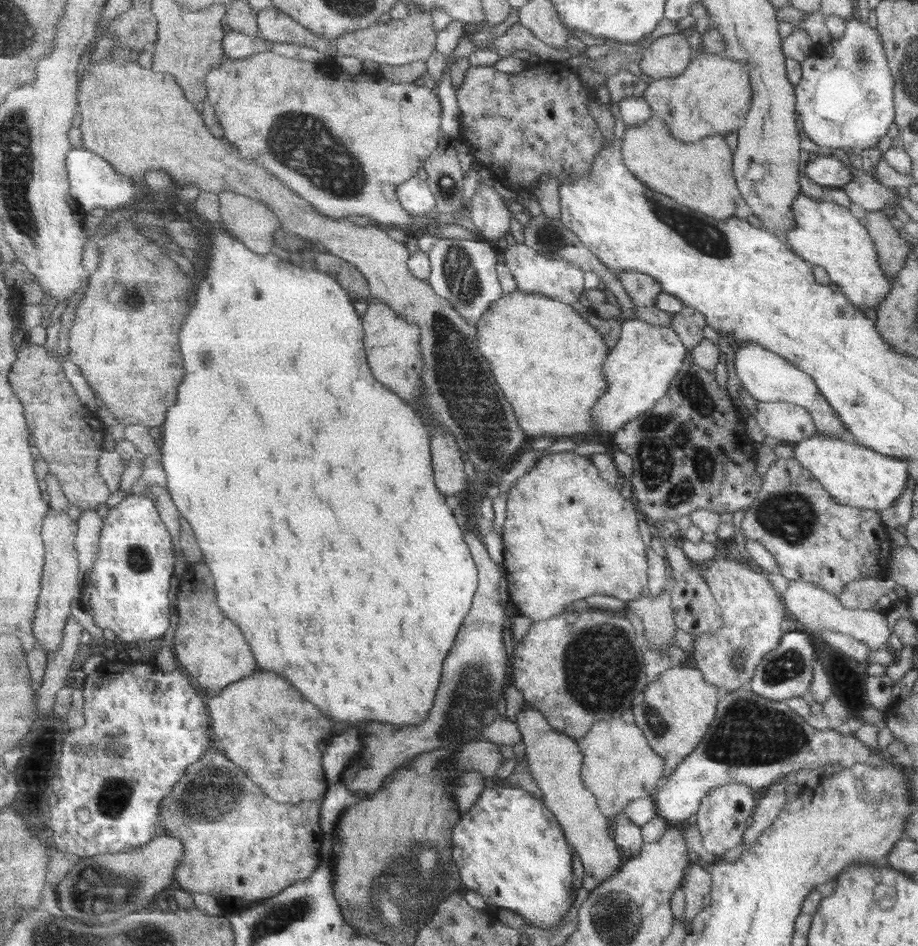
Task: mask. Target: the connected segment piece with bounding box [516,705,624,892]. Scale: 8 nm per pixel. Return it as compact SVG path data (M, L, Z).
M524 705L517 714L516 723L526 745L525 757L529 760L531 772L543 792L544 804L548 805L549 810L560 821L568 844L583 864L583 887L589 892L595 890L613 873L621 871L624 864L621 864L621 856L617 852L619 846L609 832L609 817L601 812L596 796L584 782L584 754L581 753L580 745L576 739L557 732L544 713L537 708Z

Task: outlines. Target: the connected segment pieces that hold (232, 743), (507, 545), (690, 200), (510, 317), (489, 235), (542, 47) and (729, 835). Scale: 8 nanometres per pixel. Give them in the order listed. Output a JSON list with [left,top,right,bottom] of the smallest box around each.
[[207,670,353,804],[502,451,649,622],[623,116,751,220],[476,289,610,438],[472,180,511,241],[495,24,573,63],[696,783,755,859]]

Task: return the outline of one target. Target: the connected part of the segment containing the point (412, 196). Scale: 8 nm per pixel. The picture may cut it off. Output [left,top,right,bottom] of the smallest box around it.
[397,175,437,216]

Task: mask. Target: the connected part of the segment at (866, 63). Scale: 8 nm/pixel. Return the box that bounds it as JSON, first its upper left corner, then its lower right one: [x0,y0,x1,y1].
[793,13,894,149]

